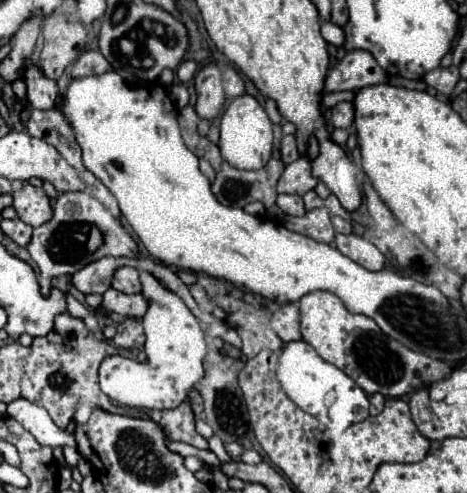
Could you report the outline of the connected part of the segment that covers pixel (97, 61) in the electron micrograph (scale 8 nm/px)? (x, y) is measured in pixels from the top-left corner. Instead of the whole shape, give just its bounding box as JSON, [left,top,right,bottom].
[71,51,113,77]

